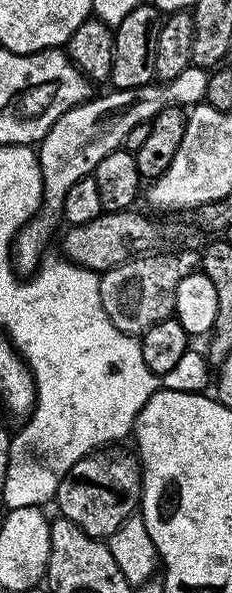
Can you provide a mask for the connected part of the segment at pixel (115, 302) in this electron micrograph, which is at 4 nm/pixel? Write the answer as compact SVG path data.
M138 254L101 275L103 309L120 331L137 337L174 314L173 302L183 268L173 259L172 254Z

